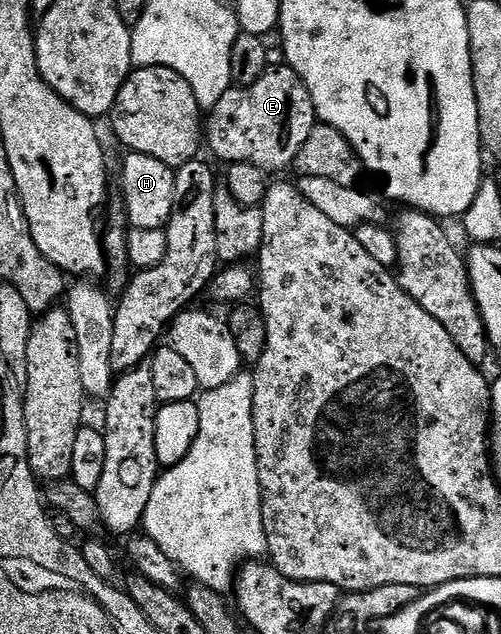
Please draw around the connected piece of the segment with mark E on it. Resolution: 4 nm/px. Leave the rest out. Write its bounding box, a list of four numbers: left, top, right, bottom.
[204,66,318,173]

